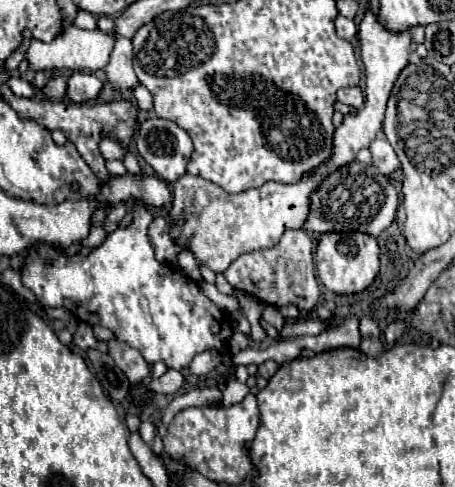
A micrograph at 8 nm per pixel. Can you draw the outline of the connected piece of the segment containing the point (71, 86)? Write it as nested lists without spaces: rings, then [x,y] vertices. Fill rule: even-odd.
[[[74,73],[70,79],[68,79],[68,97],[74,101],[74,103],[88,103],[88,101],[94,101],[100,91],[102,91],[104,83],[92,75],[92,73]]]

